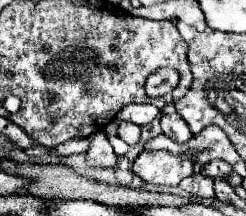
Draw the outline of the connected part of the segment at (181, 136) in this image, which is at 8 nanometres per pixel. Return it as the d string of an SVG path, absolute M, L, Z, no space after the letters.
M177 112L161 116L161 130L165 136L169 136L175 142L187 142L193 138L189 126L185 124L185 120Z

